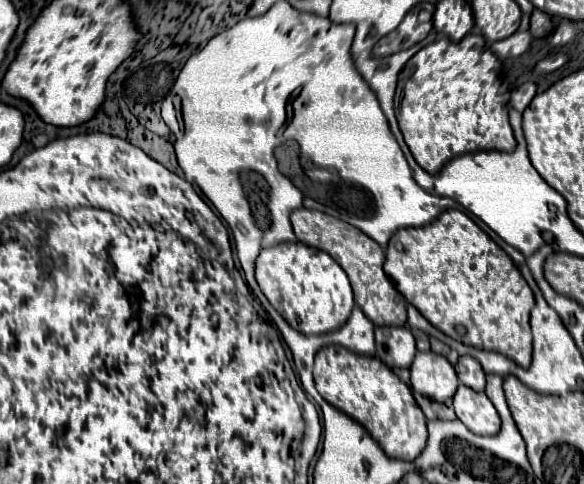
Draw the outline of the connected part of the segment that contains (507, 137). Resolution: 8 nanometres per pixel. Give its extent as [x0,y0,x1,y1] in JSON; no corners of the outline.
[396,33,516,173]

